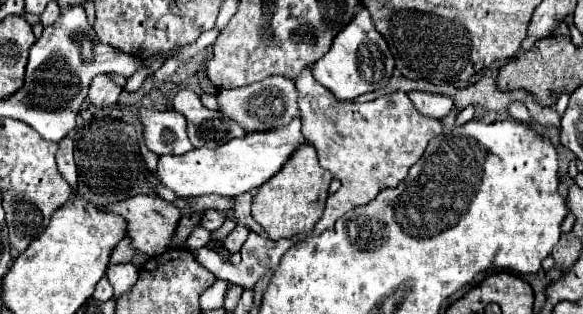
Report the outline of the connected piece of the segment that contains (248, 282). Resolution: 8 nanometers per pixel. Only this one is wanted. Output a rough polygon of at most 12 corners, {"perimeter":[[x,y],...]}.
{"perimeter":[[249,233],[239,265],[207,247],[195,257],[217,279],[253,287],[289,247],[309,235],[271,241]]}

